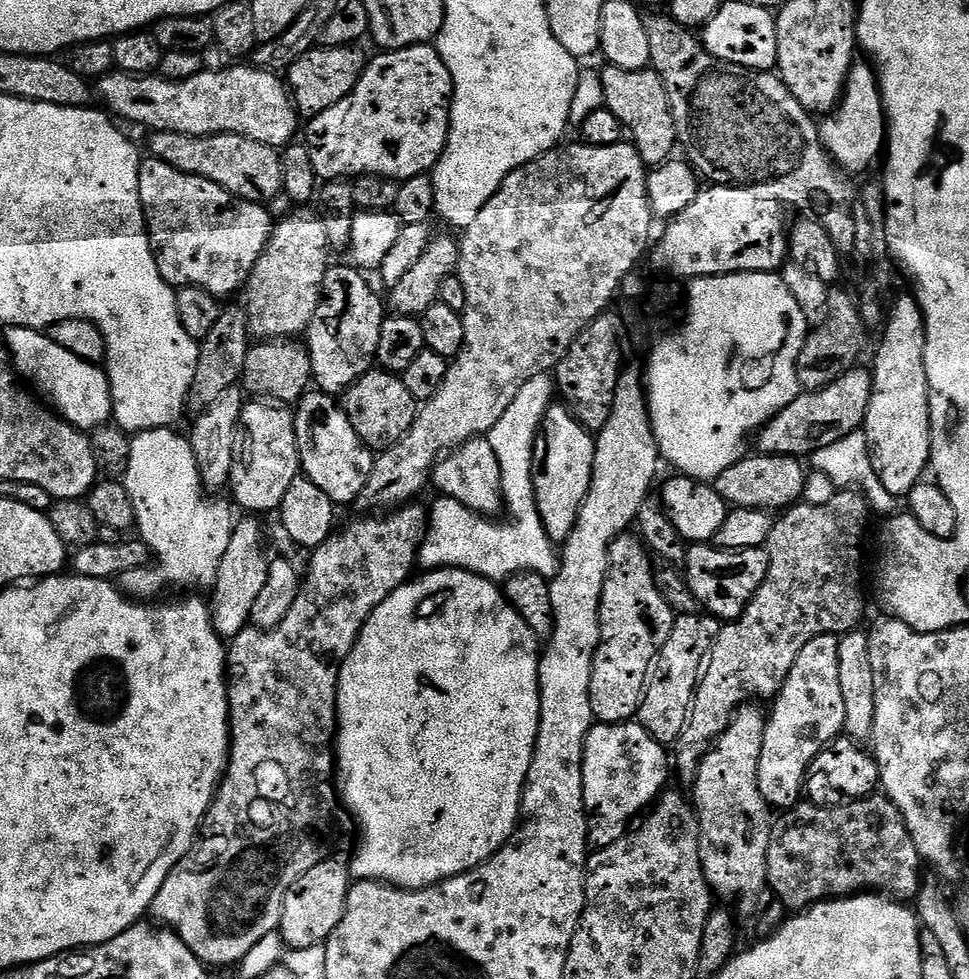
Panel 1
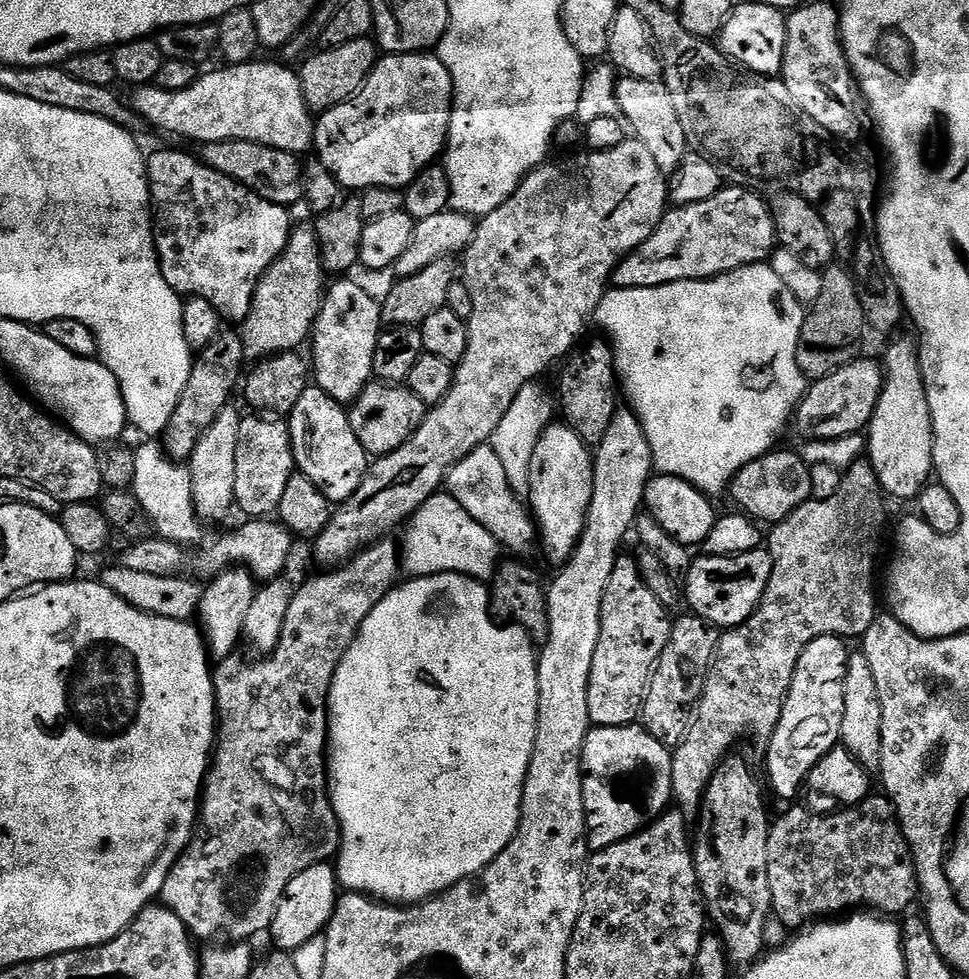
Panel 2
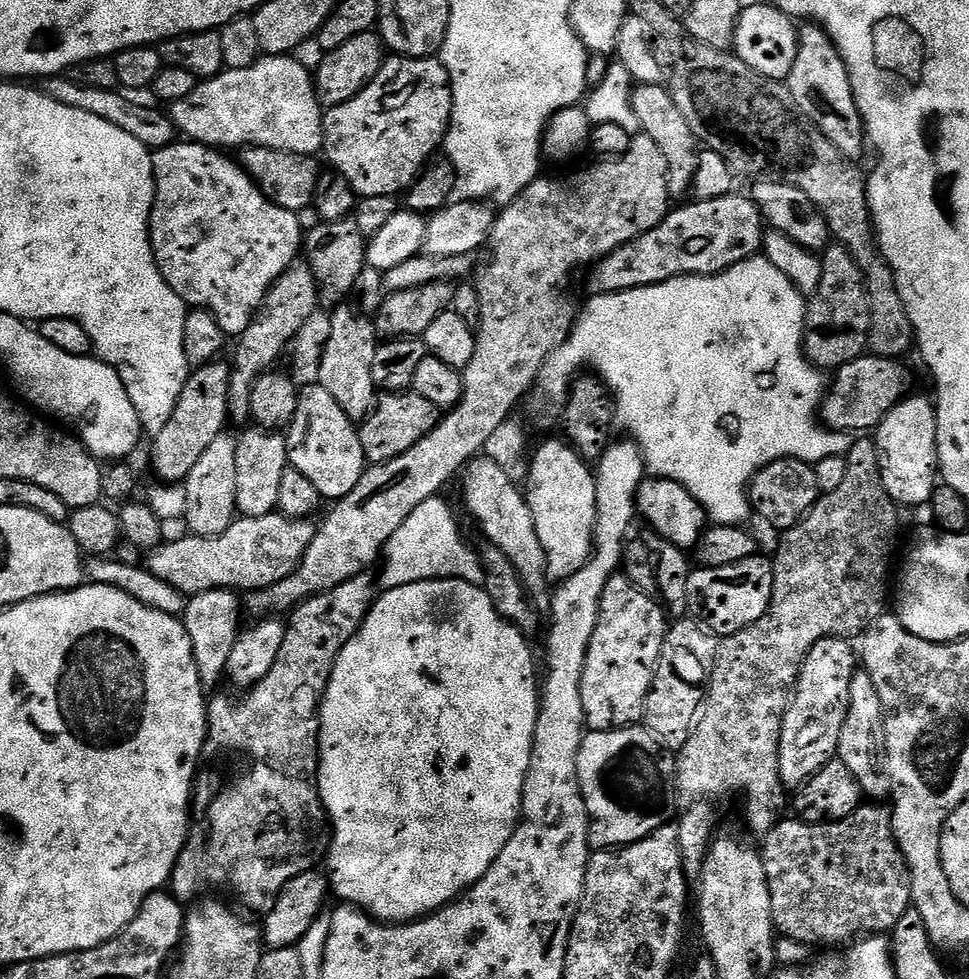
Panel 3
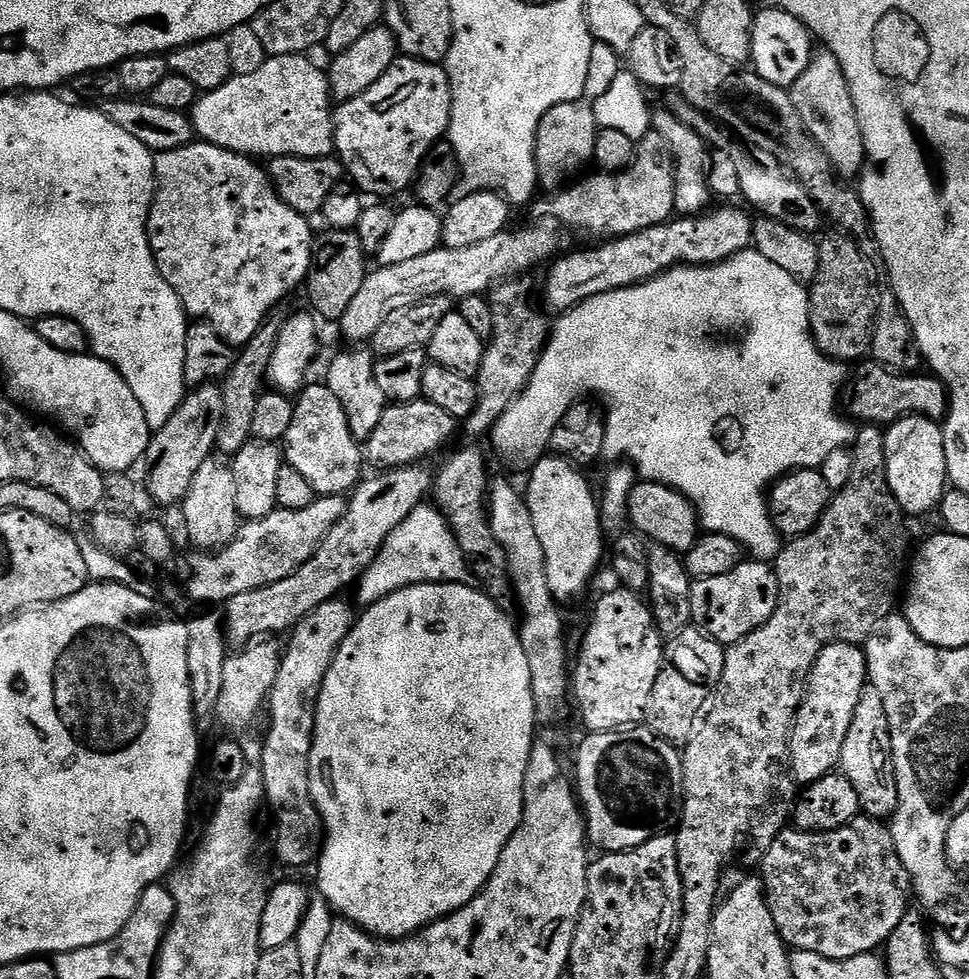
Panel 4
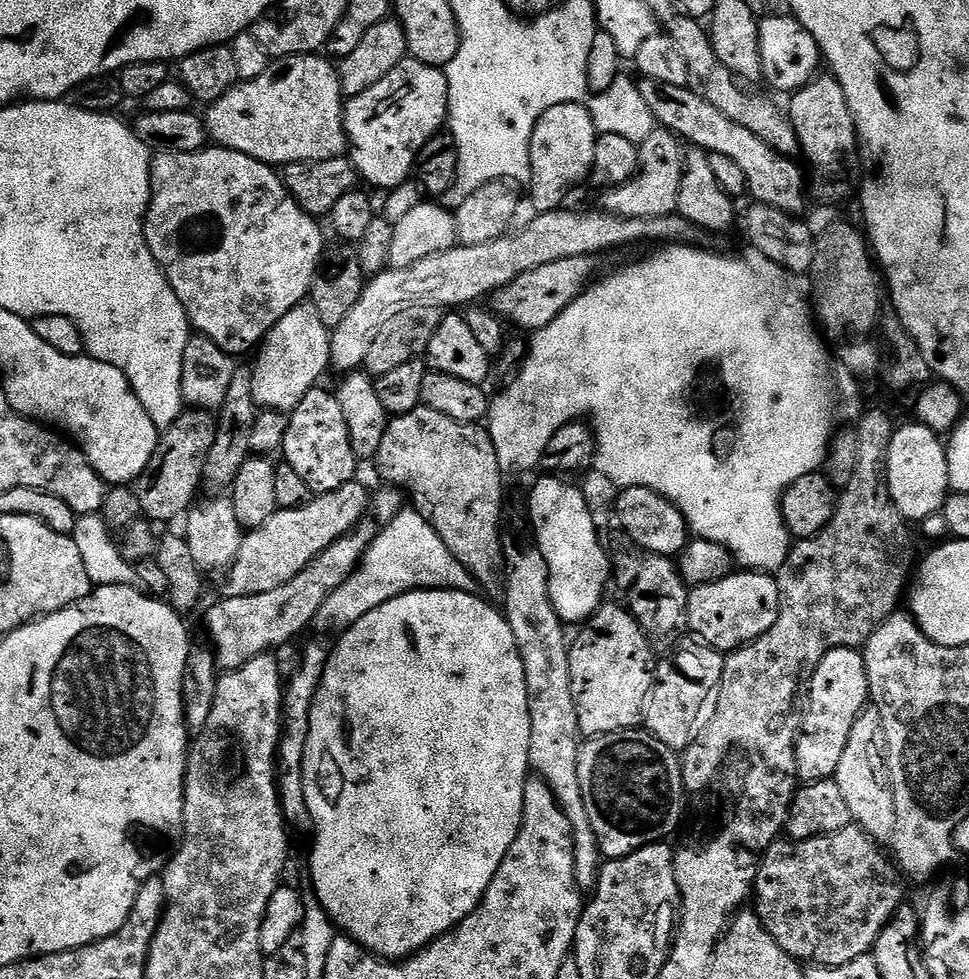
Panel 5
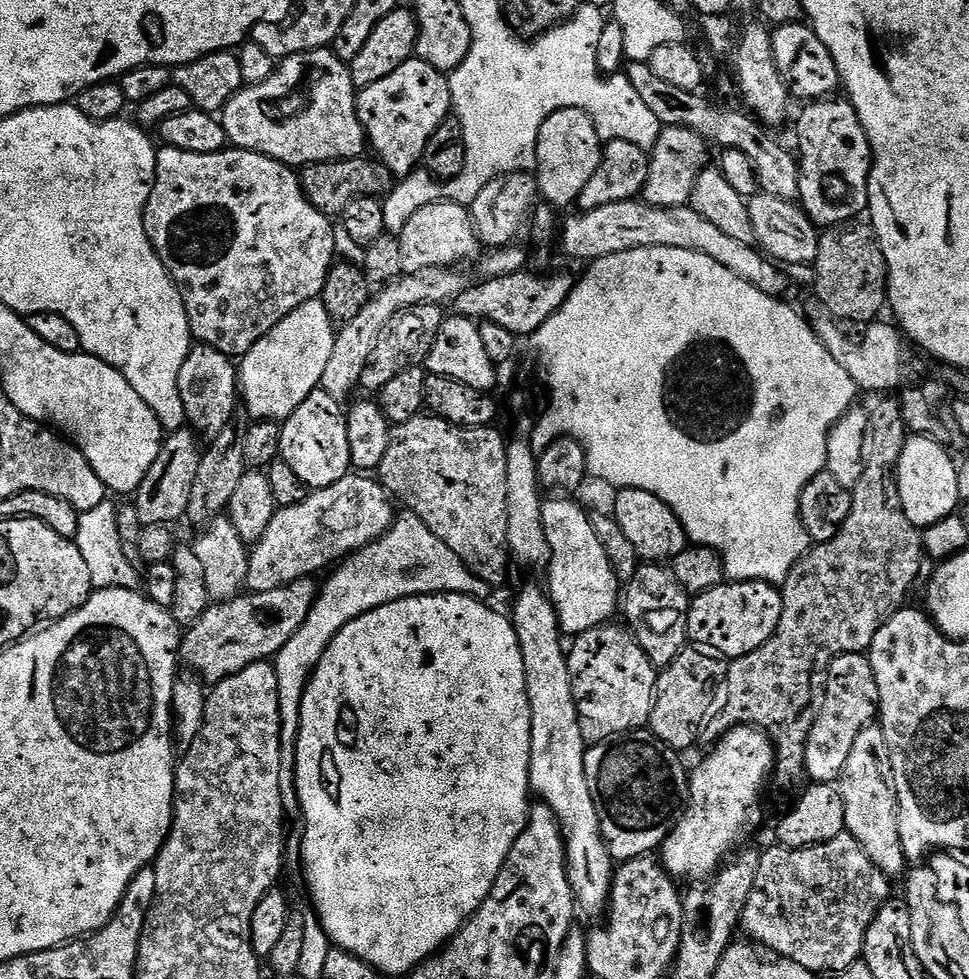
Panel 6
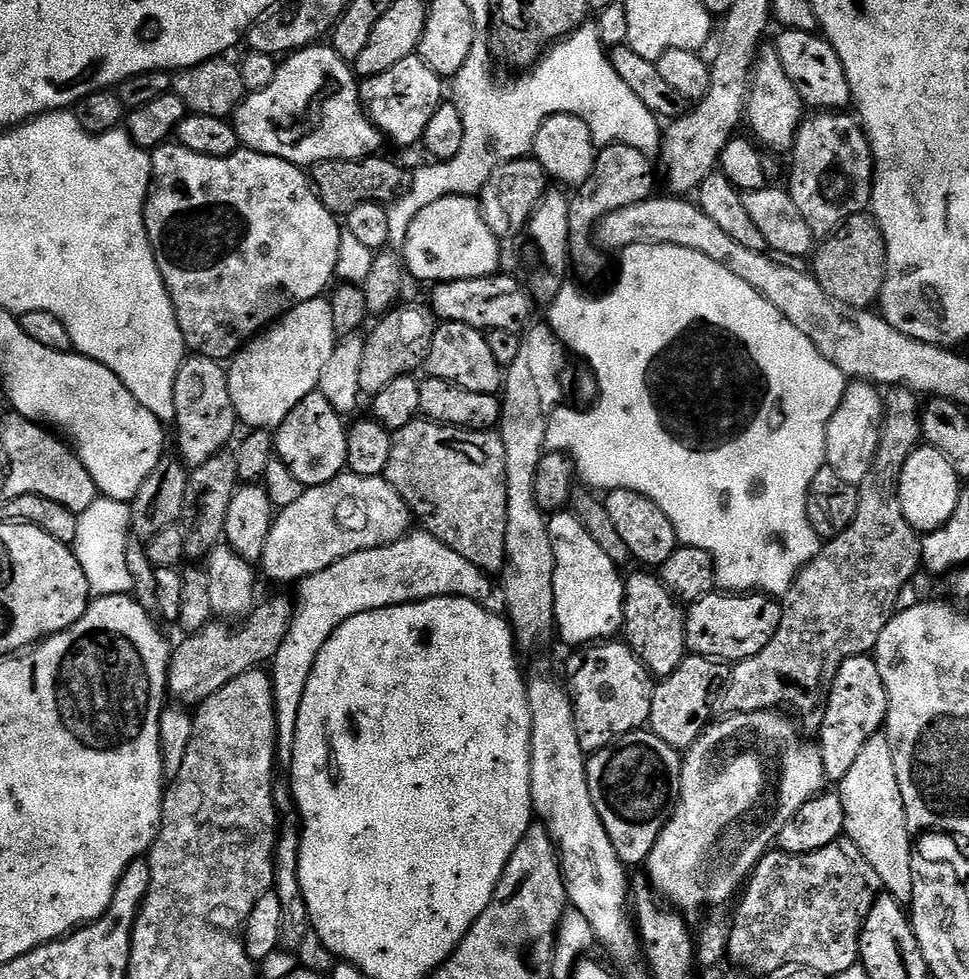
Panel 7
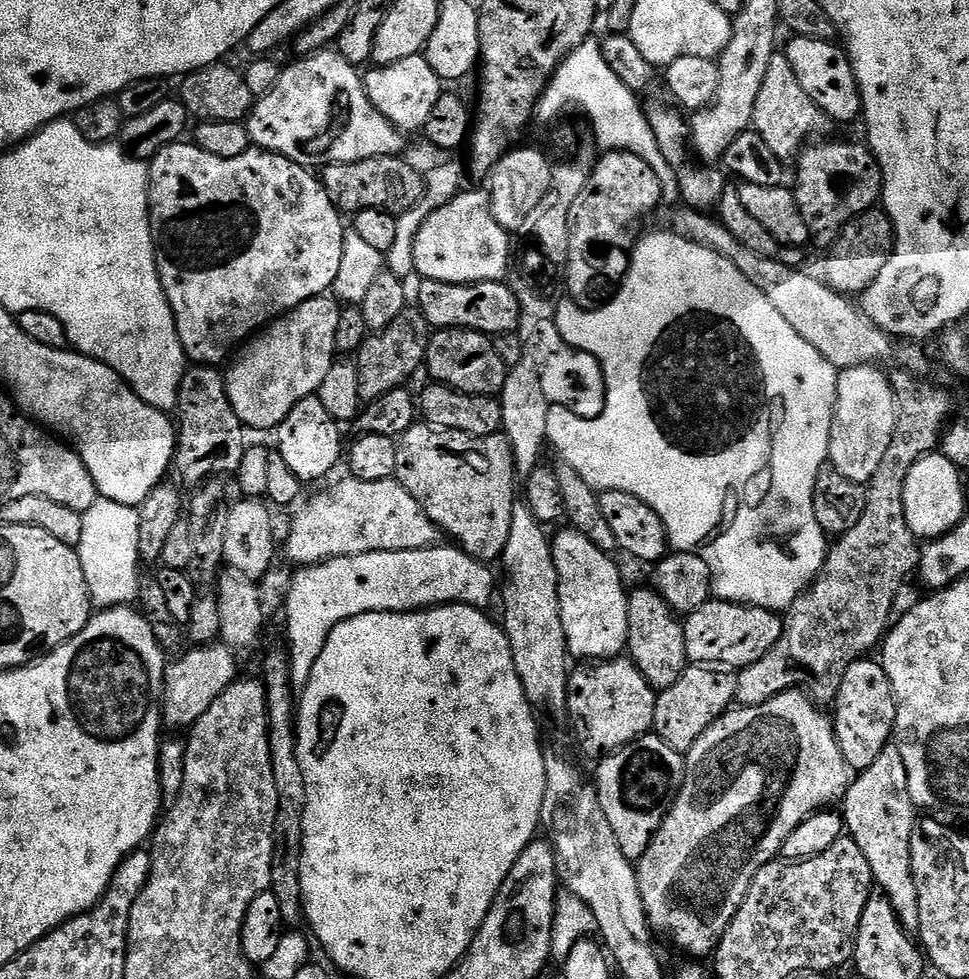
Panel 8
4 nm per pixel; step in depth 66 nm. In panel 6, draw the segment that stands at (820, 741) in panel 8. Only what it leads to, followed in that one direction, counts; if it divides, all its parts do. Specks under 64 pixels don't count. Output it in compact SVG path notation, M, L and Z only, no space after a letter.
M737 724L725 732L711 745L708 757L690 772L686 807L676 823L675 830L664 839L662 845L662 863L674 878L700 880L711 877L729 859L732 848L752 836L760 828L764 812L760 809L760 799L764 796L764 787L770 784L774 772L774 745L763 728L751 724Z

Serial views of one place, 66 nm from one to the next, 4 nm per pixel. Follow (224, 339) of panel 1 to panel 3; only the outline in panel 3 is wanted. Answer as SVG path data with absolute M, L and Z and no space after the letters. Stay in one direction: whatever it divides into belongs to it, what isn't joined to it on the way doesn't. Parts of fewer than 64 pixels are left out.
M213 362L203 364L189 375L178 398L178 406L174 406L174 414L170 414L170 422L166 422L166 427L158 430L158 434L150 440L152 468L160 479L157 481L179 485L190 474L190 470L194 470L206 446L210 446L214 438L225 435L224 424L229 423L228 395L231 373L232 369L227 363Z

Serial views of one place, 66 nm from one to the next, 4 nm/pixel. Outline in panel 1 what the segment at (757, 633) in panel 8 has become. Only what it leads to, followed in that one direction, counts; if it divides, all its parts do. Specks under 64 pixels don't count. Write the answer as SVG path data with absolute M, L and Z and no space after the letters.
M711 543L692 544L688 549L686 575L688 585L701 609L721 622L737 620L754 598L758 586L768 573L770 558L767 547L748 549L722 549Z

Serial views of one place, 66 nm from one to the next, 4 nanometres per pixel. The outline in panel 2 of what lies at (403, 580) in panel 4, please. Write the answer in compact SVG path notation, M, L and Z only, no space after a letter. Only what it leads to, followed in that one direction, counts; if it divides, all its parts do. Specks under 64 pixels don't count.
M447 491L431 496L407 521L408 533L402 540L402 568L409 577L434 574L462 574L481 582L491 581L501 563L502 549L494 534L486 530Z

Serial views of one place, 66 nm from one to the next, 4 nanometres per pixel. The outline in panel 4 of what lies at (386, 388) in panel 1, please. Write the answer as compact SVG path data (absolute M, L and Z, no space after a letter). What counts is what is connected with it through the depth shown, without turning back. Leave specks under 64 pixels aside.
M423 398L411 400L408 404L389 403L382 414L382 422L378 422L374 434L363 445L362 452L373 464L373 469L387 470L402 468L410 464L420 464L427 458L428 452L436 452L456 432L457 417L446 414L442 406L434 406L434 402Z

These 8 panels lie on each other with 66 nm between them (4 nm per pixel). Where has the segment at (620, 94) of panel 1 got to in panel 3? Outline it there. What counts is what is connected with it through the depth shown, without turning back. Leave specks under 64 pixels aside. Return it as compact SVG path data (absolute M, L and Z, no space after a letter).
M664 84L639 85L633 91L632 105L634 106L634 114L638 114L640 132L654 138L654 142L658 142L658 150L662 150L662 155L666 157L669 197L676 202L683 201L687 197L684 195L689 195L692 192L694 174L700 157L694 130L690 130L686 118L679 112L678 106L674 106L672 93Z

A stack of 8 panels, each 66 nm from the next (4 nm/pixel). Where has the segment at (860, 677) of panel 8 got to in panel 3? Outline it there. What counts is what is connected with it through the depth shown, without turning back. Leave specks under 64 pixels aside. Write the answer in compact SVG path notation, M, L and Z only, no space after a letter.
M826 638L806 654L800 667L800 677L796 679L796 690L792 694L782 730L780 731L780 777L785 789L799 790L807 784L808 779L828 761L837 755L838 734L842 734L842 722L846 722L846 714L850 706L850 680L858 671L858 652L847 640Z

